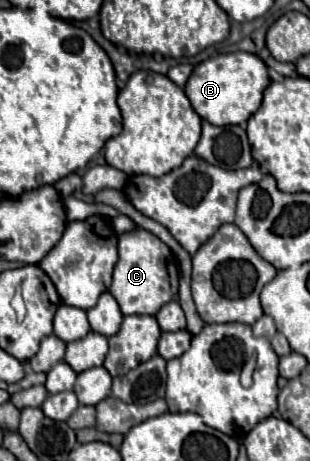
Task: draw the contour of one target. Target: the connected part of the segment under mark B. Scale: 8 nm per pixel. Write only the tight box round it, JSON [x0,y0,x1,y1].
[168,51,270,125]

